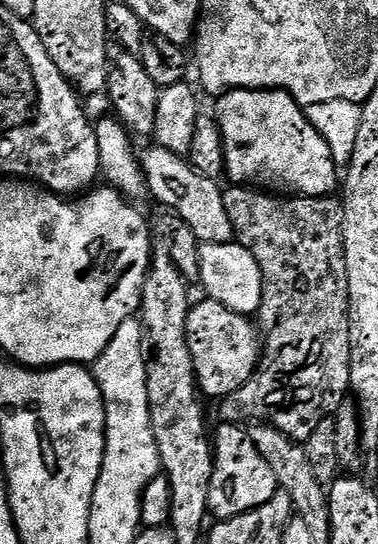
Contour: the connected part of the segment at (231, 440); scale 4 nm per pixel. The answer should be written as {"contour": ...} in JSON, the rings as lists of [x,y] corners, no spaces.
{"contour":[[[225,424],[215,432],[215,459],[209,491],[209,510],[218,521],[230,520],[244,512],[266,504],[279,490],[279,481],[271,470],[269,461],[255,450],[248,431],[237,424]]]}

